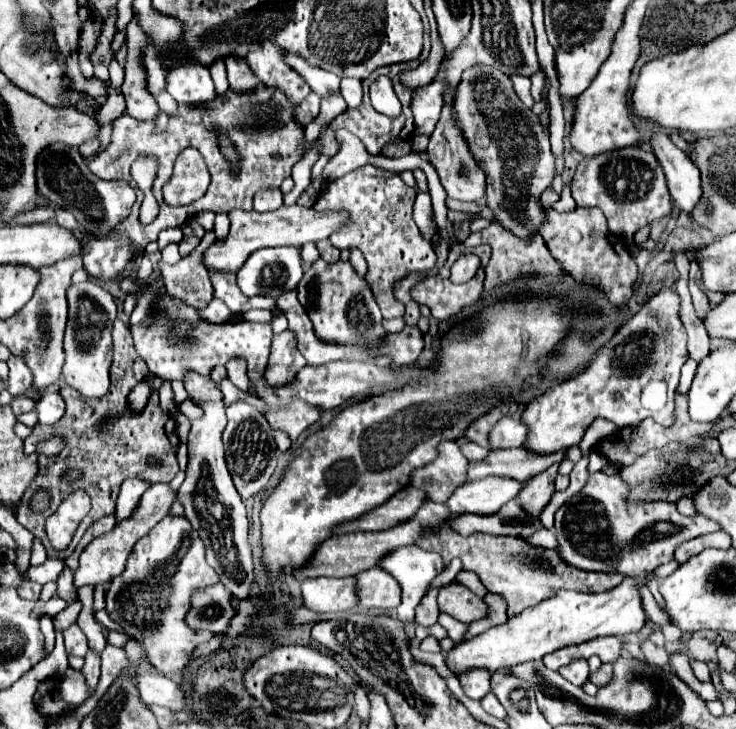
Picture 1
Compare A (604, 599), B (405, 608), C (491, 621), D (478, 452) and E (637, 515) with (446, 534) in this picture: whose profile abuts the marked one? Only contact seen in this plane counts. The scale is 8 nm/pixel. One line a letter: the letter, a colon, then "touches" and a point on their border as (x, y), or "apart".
A: touches (568, 589)
B: touches (432, 551)
C: touches (504, 600)
D: apart
E: touches (585, 570)

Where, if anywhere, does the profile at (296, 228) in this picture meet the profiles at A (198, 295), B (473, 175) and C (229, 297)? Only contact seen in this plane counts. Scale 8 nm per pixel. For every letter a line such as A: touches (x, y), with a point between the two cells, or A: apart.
A: touches (202, 255)
B: apart
C: touches (222, 273)

